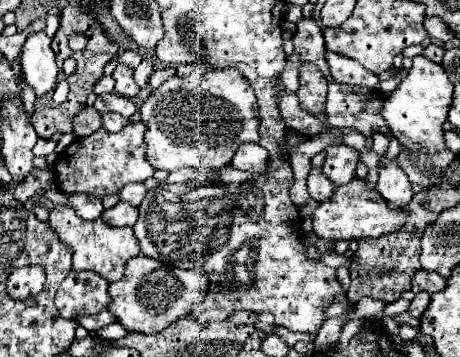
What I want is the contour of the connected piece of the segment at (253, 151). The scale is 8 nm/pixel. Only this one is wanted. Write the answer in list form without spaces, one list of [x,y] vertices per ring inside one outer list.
[[[242,143],[238,147],[238,151],[234,153],[230,165],[236,167],[236,169],[242,169],[242,171],[264,171],[266,167],[266,161],[268,161],[268,151],[258,145],[258,143]]]

